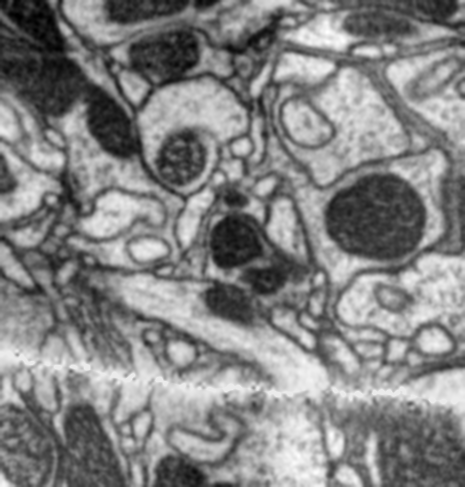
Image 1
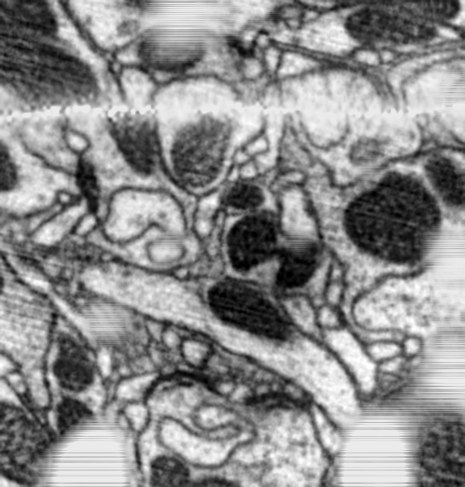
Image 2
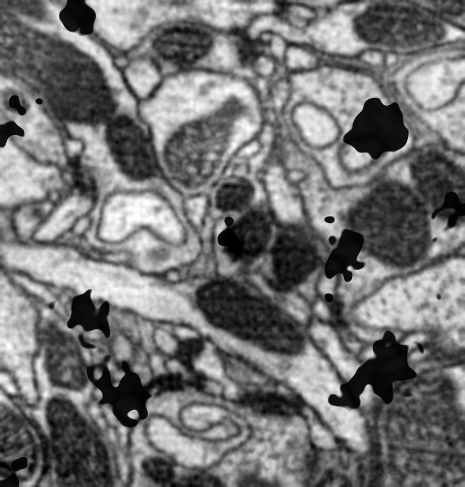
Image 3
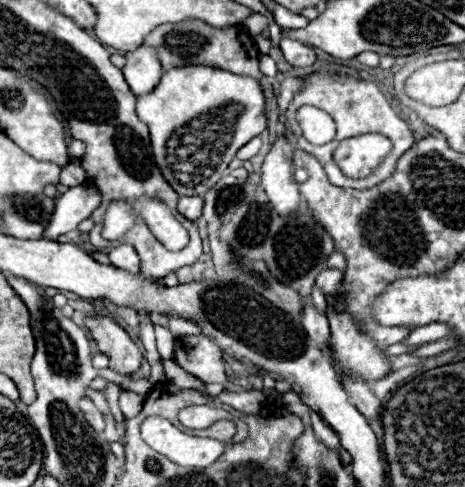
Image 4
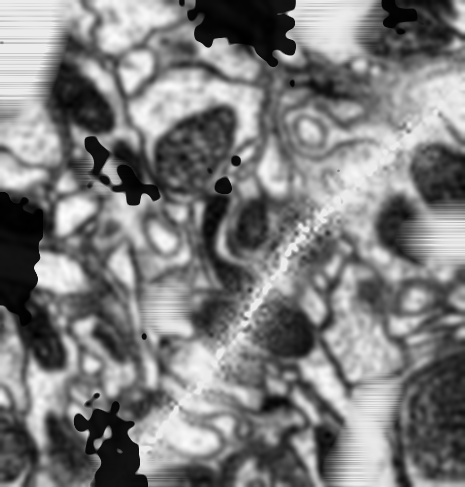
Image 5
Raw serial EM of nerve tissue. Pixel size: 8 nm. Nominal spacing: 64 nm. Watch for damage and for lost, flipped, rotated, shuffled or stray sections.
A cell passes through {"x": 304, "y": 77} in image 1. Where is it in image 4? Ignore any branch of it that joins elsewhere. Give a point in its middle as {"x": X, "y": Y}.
{"x": 299, "y": 56}

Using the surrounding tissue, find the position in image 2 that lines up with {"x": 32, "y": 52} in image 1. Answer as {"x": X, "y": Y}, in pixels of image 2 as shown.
{"x": 34, "y": 54}

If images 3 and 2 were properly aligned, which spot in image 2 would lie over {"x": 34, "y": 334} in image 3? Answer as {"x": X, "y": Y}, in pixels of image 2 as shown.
{"x": 41, "y": 333}

